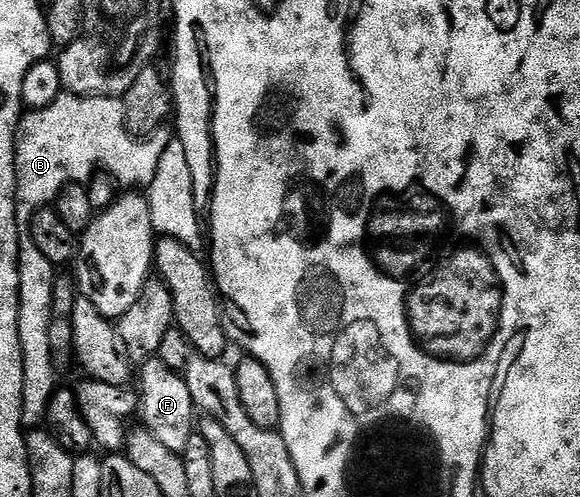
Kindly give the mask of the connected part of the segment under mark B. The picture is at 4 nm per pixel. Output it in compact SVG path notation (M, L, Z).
M61 92L51 104L40 109L29 109L16 128L16 223L19 226L19 290L20 311L18 312L18 336L22 344L24 361L24 387L22 388L21 423L31 428L45 421L48 402L58 389L58 371L51 362L49 329L51 320L51 297L54 293L56 268L46 260L32 240L32 216L40 210L51 207L62 188L73 184L87 184L97 171L106 172L107 177L124 188L144 188L154 180L158 170L159 157L166 151L170 139L167 129L161 128L155 134L137 140L124 127L124 103L120 98L105 98L104 114L84 115L85 99L78 94Z

